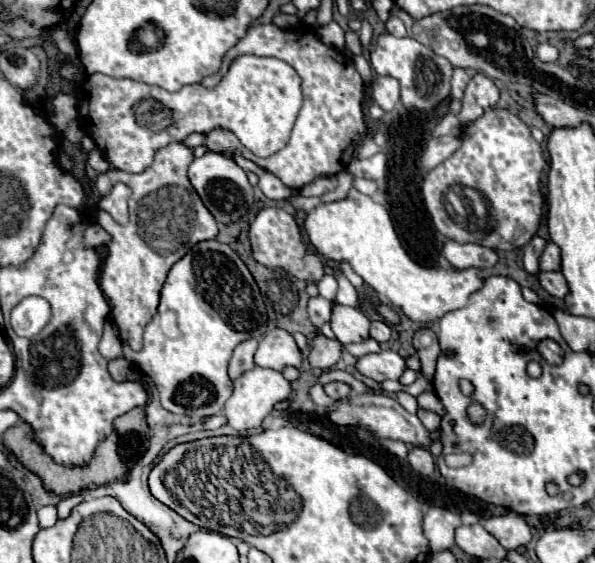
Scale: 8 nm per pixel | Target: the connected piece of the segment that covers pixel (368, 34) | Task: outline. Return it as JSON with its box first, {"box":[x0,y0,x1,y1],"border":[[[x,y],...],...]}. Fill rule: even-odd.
{"box":[358,19,372,53],"border":[[[366,19],[362,21],[362,29],[358,31],[358,35],[360,35],[360,43],[362,43],[364,53],[368,53],[368,49],[370,49],[370,39],[372,39],[372,27],[370,27],[370,23],[368,23]]]}

